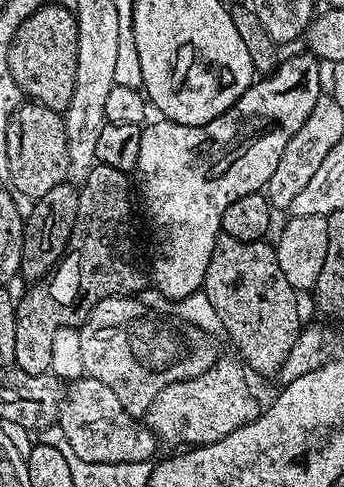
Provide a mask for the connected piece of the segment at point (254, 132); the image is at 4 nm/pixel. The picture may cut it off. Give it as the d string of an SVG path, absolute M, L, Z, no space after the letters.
M302 52L302 54L295 55L294 58L287 59L270 78L265 78L262 82L261 79L254 81L253 85L247 87L243 92L243 96L239 96L239 100L230 110L223 112L205 126L184 126L168 120L153 120L142 129L135 178L137 177L141 181L141 198L145 201L145 210L149 213L149 226L153 229L153 274L151 270L151 282L152 285L153 282L157 285L157 290L163 297L169 298L168 300L186 298L204 287L207 264L211 264L211 252L215 252L215 244L223 234L221 229L223 212L227 212L227 208L231 208L231 204L235 204L235 200L239 200L239 196L264 191L266 184L271 180L271 172L275 172L275 167L279 165L279 156L283 156L283 148L287 148L287 140L291 140L291 136L295 136L295 132L299 132L299 128L303 128L303 120L307 120L307 116L311 116L311 108L315 108L315 104L323 96L321 69L323 69L322 63L315 55Z

